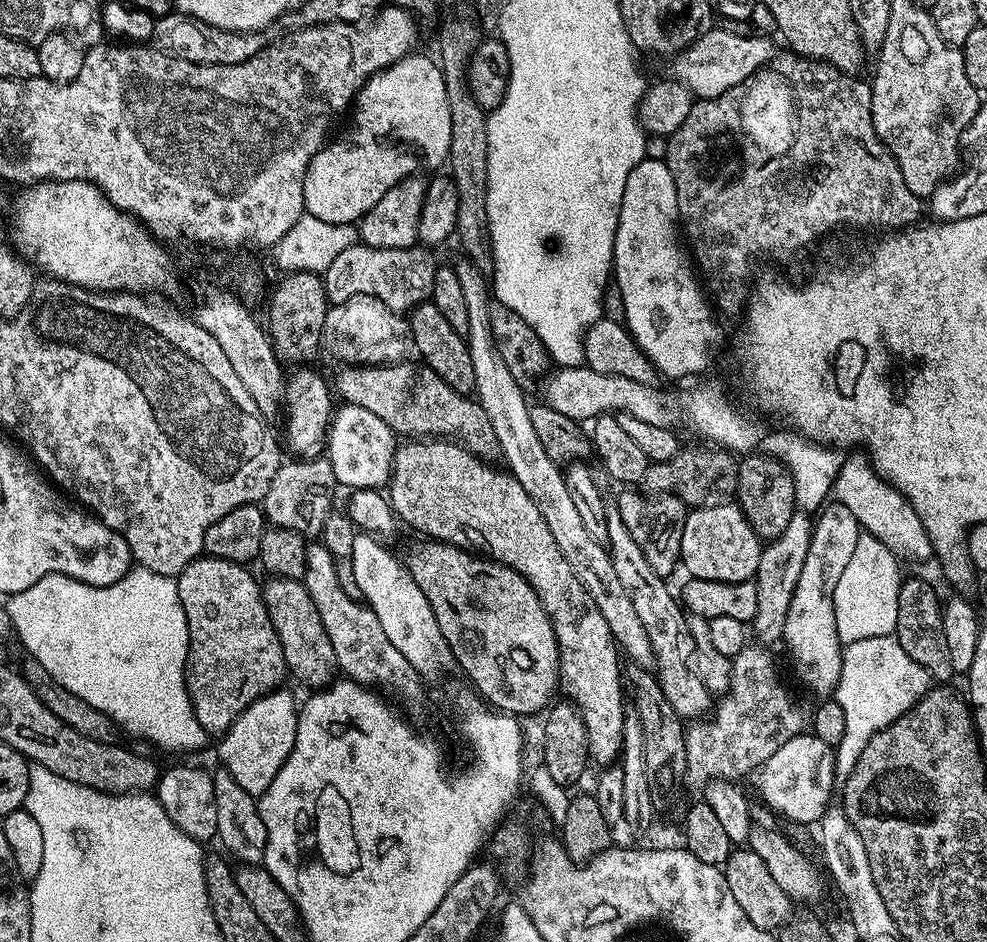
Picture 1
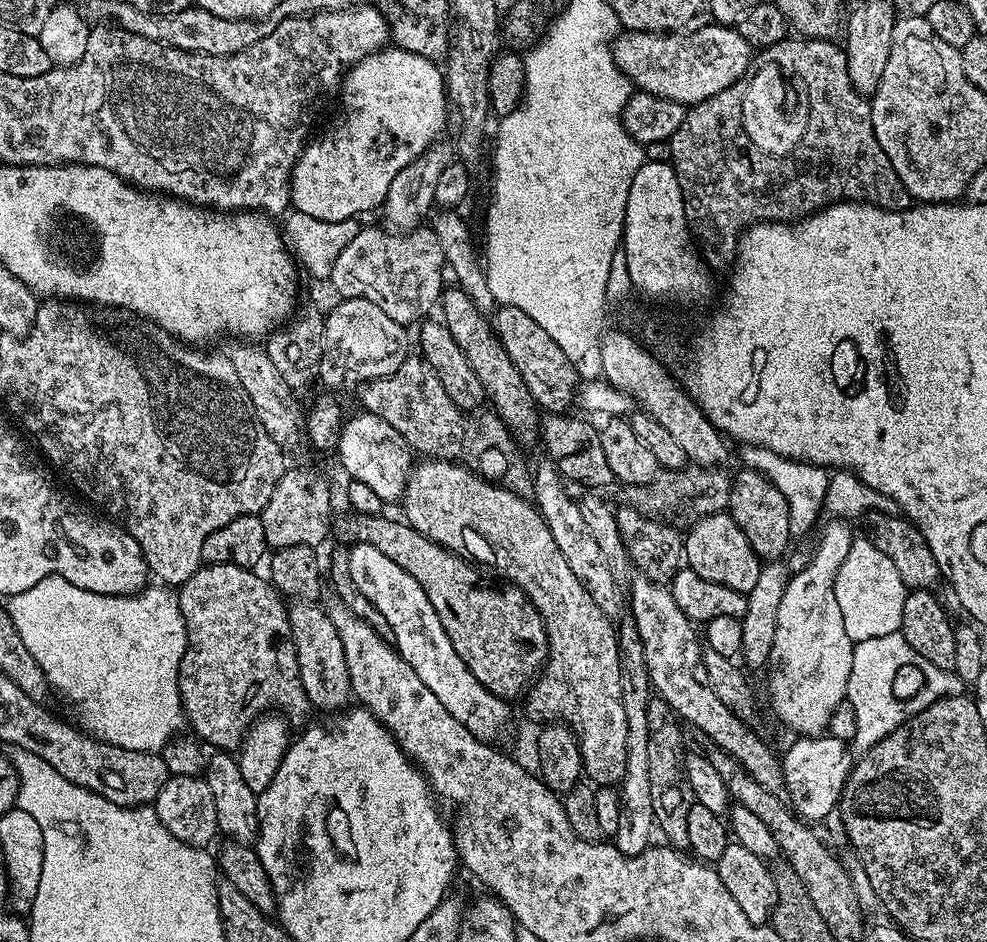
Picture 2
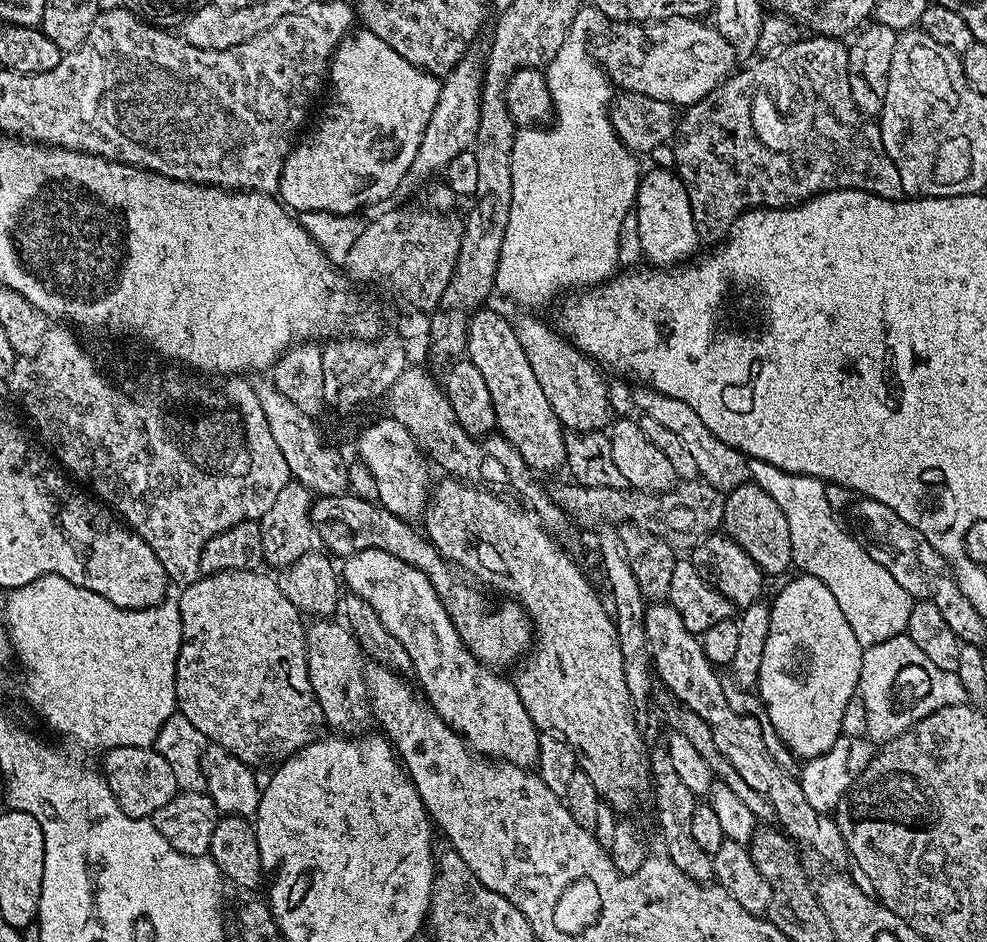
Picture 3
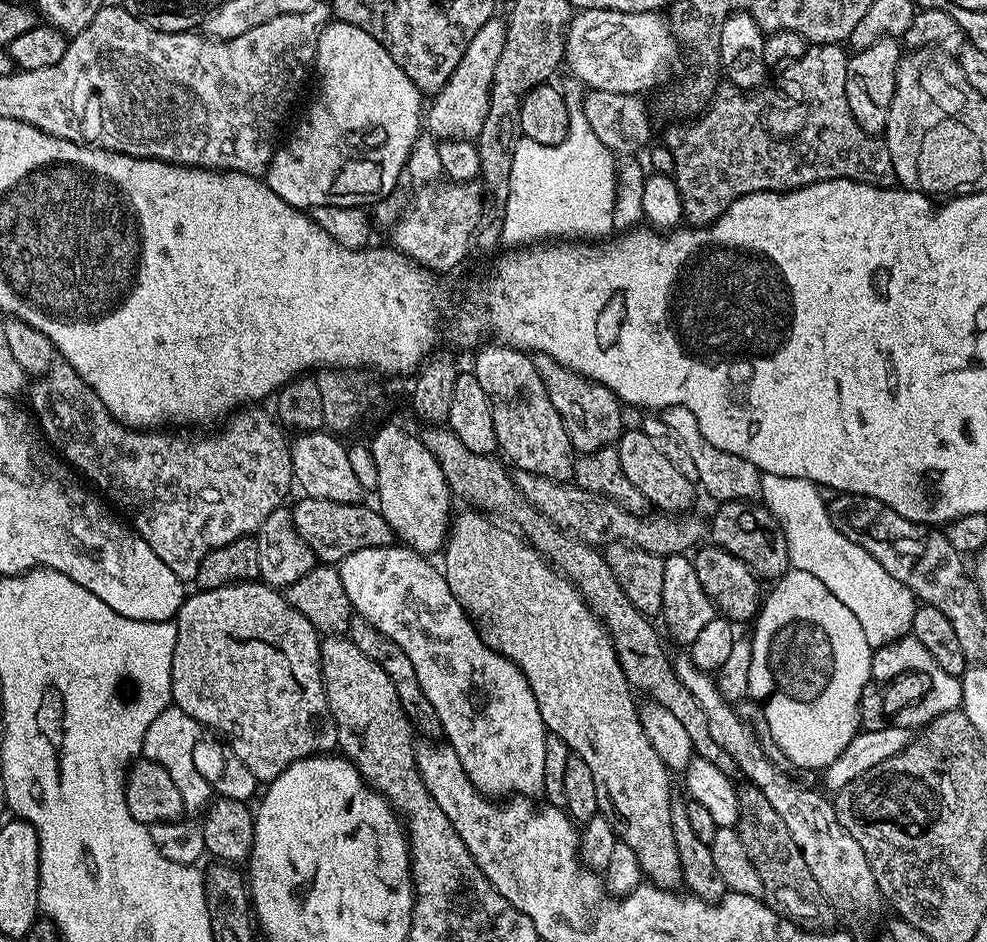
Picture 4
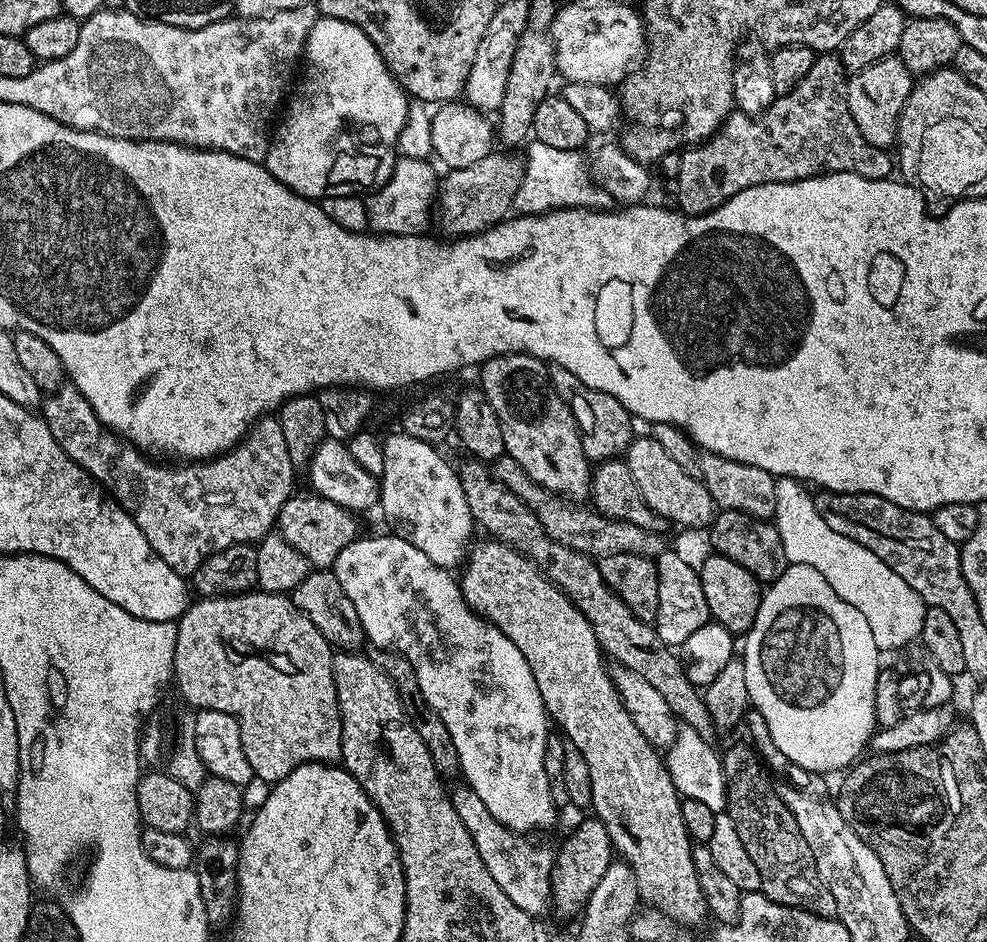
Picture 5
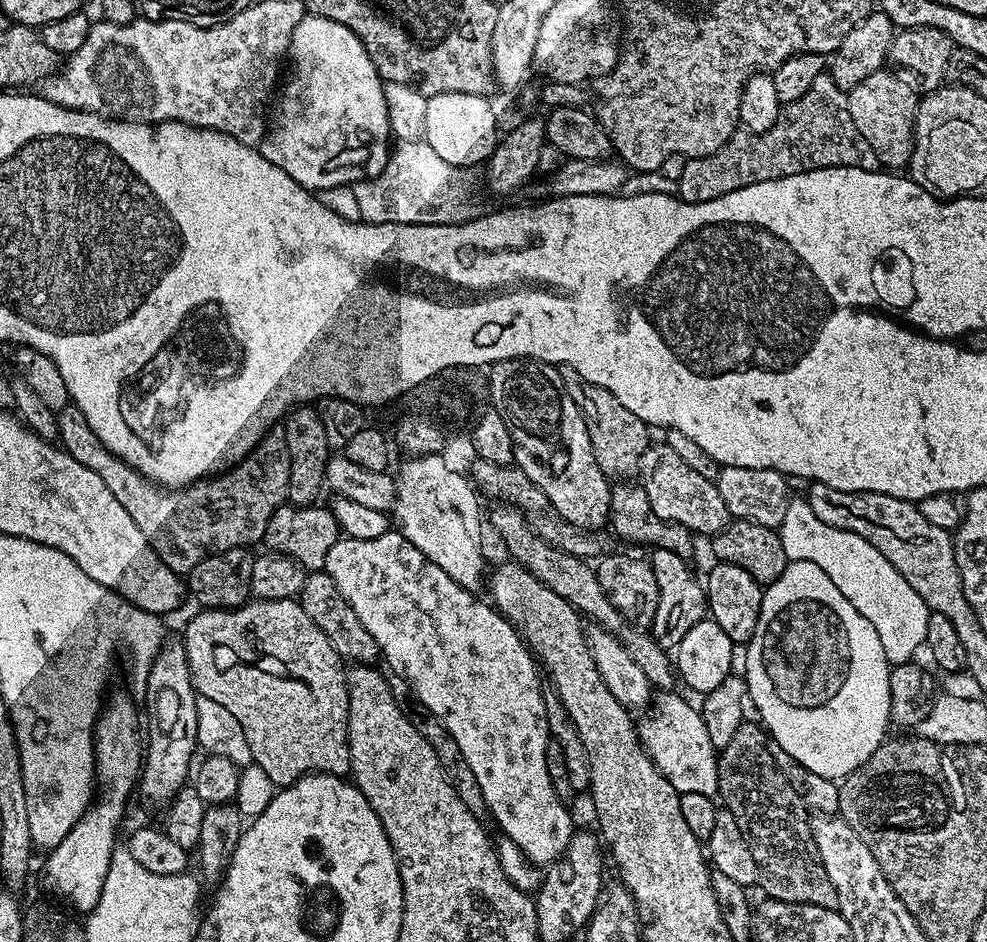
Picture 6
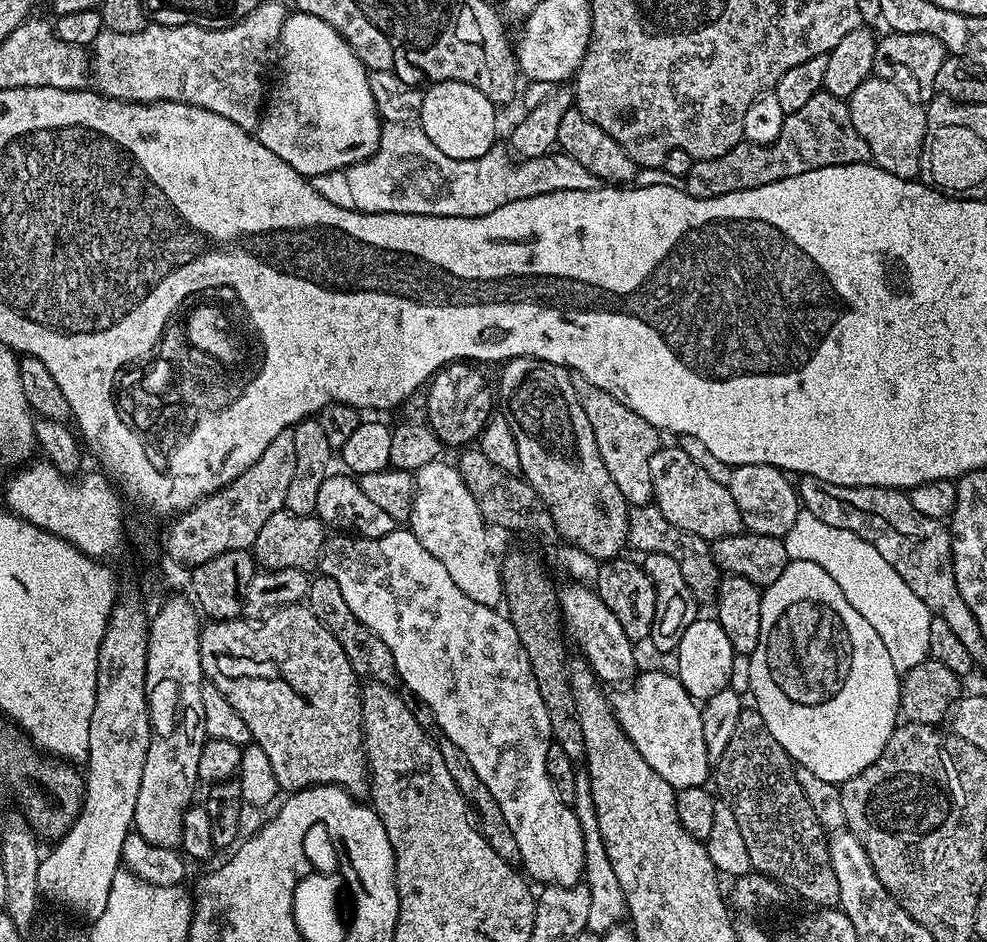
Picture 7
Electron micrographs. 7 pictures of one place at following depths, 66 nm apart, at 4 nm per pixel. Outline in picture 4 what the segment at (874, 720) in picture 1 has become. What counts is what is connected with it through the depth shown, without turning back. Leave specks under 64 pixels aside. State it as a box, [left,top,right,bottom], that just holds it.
[873,634,962,728]

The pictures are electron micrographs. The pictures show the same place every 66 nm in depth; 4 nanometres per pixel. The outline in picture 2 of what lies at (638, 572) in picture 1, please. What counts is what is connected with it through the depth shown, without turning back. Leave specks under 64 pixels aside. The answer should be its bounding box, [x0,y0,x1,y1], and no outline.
[630,574,784,793]

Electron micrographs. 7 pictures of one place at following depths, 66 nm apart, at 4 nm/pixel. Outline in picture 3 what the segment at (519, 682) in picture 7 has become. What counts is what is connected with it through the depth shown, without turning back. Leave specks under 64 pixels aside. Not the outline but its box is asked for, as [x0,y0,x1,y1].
[342,550,540,768]

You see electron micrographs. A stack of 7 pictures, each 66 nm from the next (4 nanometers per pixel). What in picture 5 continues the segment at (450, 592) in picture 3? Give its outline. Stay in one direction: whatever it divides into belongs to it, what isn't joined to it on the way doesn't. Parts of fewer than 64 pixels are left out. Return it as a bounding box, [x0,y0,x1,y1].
[275,494,358,570]

